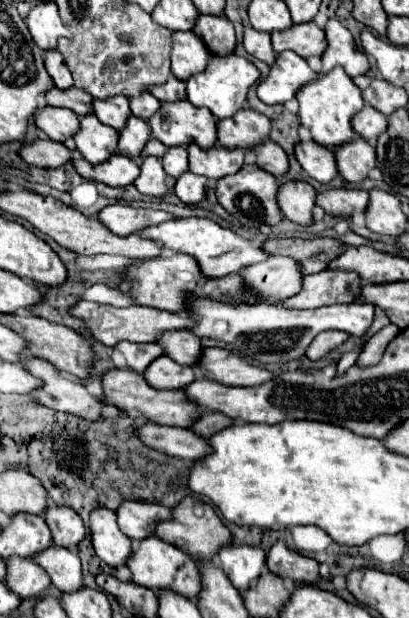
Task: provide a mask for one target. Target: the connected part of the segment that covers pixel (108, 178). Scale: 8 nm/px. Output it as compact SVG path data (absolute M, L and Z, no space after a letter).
M115 154L107 162L97 166L89 164L85 158L77 158L73 160L73 166L77 174L81 174L85 180L101 182L107 186L129 186L137 180L137 174L141 172L141 168L131 158L125 158L121 154Z

